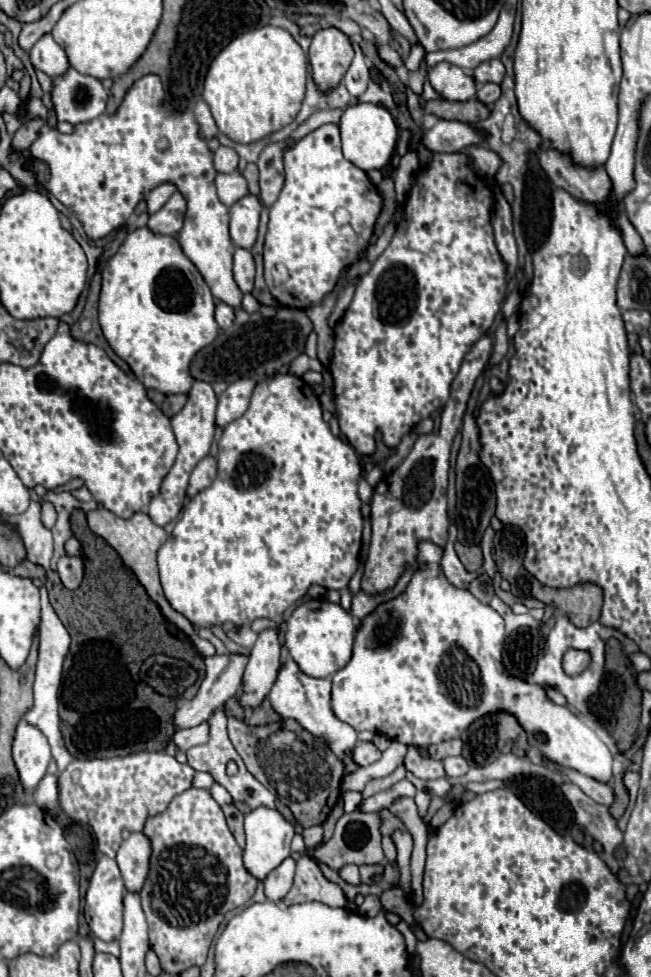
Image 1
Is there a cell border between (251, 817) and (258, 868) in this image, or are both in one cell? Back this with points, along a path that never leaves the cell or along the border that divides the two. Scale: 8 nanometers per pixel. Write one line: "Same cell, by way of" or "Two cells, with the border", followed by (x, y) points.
Same cell, by way of (260, 843)

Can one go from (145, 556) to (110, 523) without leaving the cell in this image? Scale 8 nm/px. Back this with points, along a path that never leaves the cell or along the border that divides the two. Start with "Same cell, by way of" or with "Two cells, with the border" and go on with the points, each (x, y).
Same cell, by way of (141, 558)

